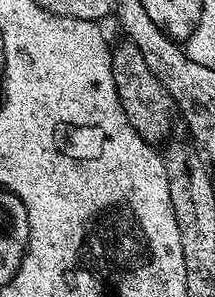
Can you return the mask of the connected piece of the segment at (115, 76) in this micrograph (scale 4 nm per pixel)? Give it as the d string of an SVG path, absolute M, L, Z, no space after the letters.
M125 39L119 41L118 46L116 44L113 46L110 62L112 63L112 83L116 83L116 95L120 99L120 107L124 111L124 115L128 115L128 123L132 123L132 127L142 138L151 143L165 142L173 134L170 132L174 129L174 117L176 121L172 95L168 95L168 91L164 91L164 83L160 83L160 79L156 79L156 75L152 75L152 71L148 71L148 63L145 61L144 55L140 55L140 47L136 47L131 41Z

